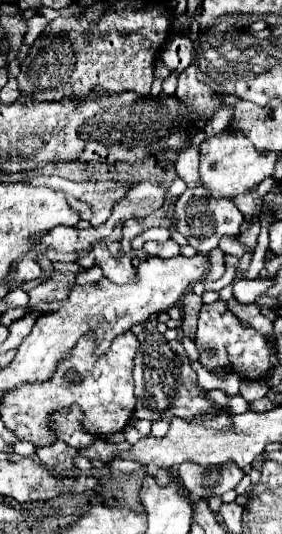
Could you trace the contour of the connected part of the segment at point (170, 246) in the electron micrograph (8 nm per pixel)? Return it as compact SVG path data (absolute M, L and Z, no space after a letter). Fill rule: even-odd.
M166 240L166 242L146 242L144 248L150 254L158 254L162 258L170 258L170 256L178 256L180 254L180 246L174 240Z

